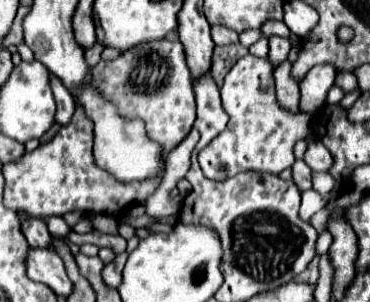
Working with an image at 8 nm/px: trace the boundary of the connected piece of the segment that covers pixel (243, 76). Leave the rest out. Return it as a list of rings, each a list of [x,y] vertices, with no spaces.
[[[253,55],[241,57],[227,73],[221,87],[221,101],[225,113],[229,115],[229,123],[219,137],[199,151],[201,169],[209,179],[223,181],[243,171],[277,175],[293,165],[293,145],[311,133],[311,117],[307,117],[307,113],[293,115],[277,105],[275,81],[271,73],[273,69],[269,59]]]

